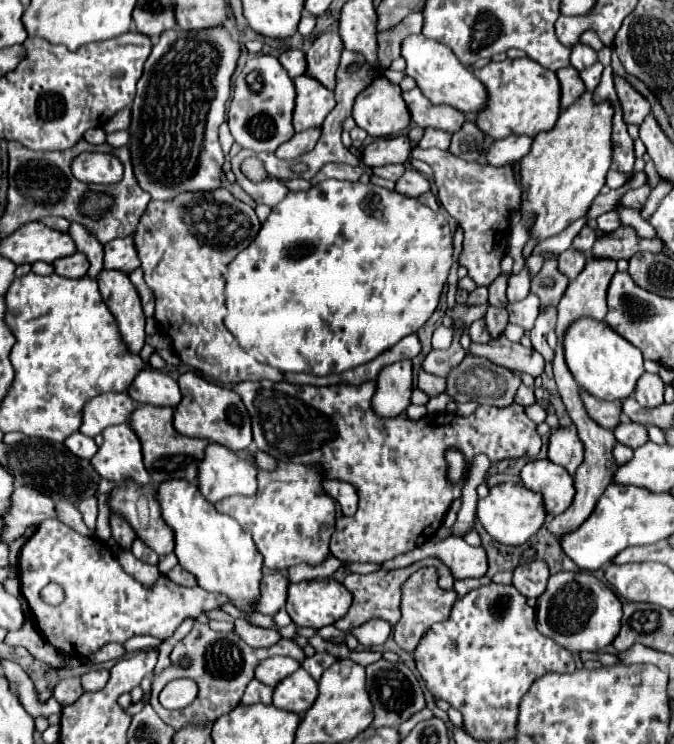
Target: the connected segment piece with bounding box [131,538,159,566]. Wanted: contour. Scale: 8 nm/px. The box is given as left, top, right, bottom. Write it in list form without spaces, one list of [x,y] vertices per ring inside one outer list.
[[[135,538],[135,542],[133,542],[133,546],[131,546],[131,552],[141,560],[141,562],[147,562],[147,564],[155,564],[157,566],[157,560],[159,560],[159,556],[143,542],[143,540],[139,540],[139,538]]]

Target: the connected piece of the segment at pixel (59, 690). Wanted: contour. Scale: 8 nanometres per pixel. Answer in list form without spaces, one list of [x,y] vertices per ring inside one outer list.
[[[75,676],[75,678],[63,678],[63,680],[59,680],[59,682],[55,684],[55,688],[53,688],[53,698],[55,698],[61,706],[67,706],[67,704],[75,702],[77,696],[81,696],[81,692],[83,692],[83,688],[81,688],[79,676]]]

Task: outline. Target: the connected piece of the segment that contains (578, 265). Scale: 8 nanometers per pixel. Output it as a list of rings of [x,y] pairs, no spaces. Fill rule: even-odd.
[[[569,248],[565,250],[561,256],[559,256],[559,268],[561,268],[561,274],[569,276],[569,280],[577,278],[581,268],[585,266],[585,254]]]

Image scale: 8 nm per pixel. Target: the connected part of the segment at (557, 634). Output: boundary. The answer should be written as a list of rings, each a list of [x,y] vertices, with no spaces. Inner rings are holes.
[[[559,572],[549,578],[547,590],[537,598],[537,630],[569,652],[601,652],[609,646],[621,624],[621,602],[615,592],[589,572]]]

